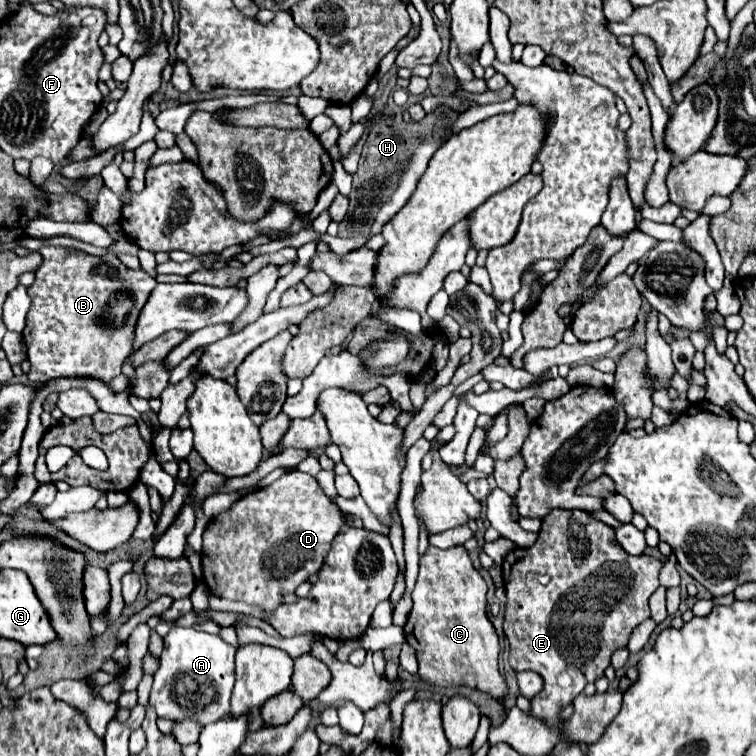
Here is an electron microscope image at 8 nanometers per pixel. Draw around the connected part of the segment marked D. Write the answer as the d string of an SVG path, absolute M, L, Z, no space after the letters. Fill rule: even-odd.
M299 470L289 472L275 480L273 484L259 488L253 494L237 500L227 512L215 516L205 532L203 532L203 550L201 550L201 566L203 566L203 582L211 590L213 596L239 600L249 606L263 610L265 616L271 616L283 602L283 596L293 594L301 582L305 582L311 574L315 574L343 524L343 514L339 508L323 494L317 480Z

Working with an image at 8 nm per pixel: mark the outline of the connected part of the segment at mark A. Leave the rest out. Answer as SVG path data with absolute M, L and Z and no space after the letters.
M179 626L171 628L169 634L165 636L161 666L153 676L149 706L155 708L159 718L171 718L171 720L191 718L201 726L225 718L229 714L229 698L235 684L235 652L237 648L227 644L219 634L209 634L197 628L179 628Z

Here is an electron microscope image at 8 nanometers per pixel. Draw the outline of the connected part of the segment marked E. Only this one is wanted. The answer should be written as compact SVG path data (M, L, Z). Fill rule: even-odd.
M553 510L549 512L549 516L545 516L543 520L543 526L539 530L539 538L537 542L531 546L531 548L515 548L511 550L507 556L505 556L505 562L501 566L503 570L503 584L505 584L505 590L507 590L507 606L505 606L505 622L503 622L503 630L505 630L505 636L509 640L509 664L513 670L535 670L541 674L543 682L545 682L545 688L543 692L539 692L539 696L535 696L531 700L531 716L535 718L543 718L549 726L555 726L555 724L561 724L561 710L563 707L571 704L577 694L581 694L581 690L585 688L585 684L589 682L595 682L599 676L603 676L605 668L611 664L611 654L617 650L617 648L623 648L627 646L629 642L629 636L633 632L633 628L637 624L641 624L643 620L649 618L649 596L657 590L659 586L659 570L663 566L661 560L653 558L653 556L629 556L625 554L625 550L617 544L617 538L613 536L615 528L611 528L609 524L593 518L591 512L585 512L585 510ZM539 576L549 576L549 584L541 584L537 578Z

